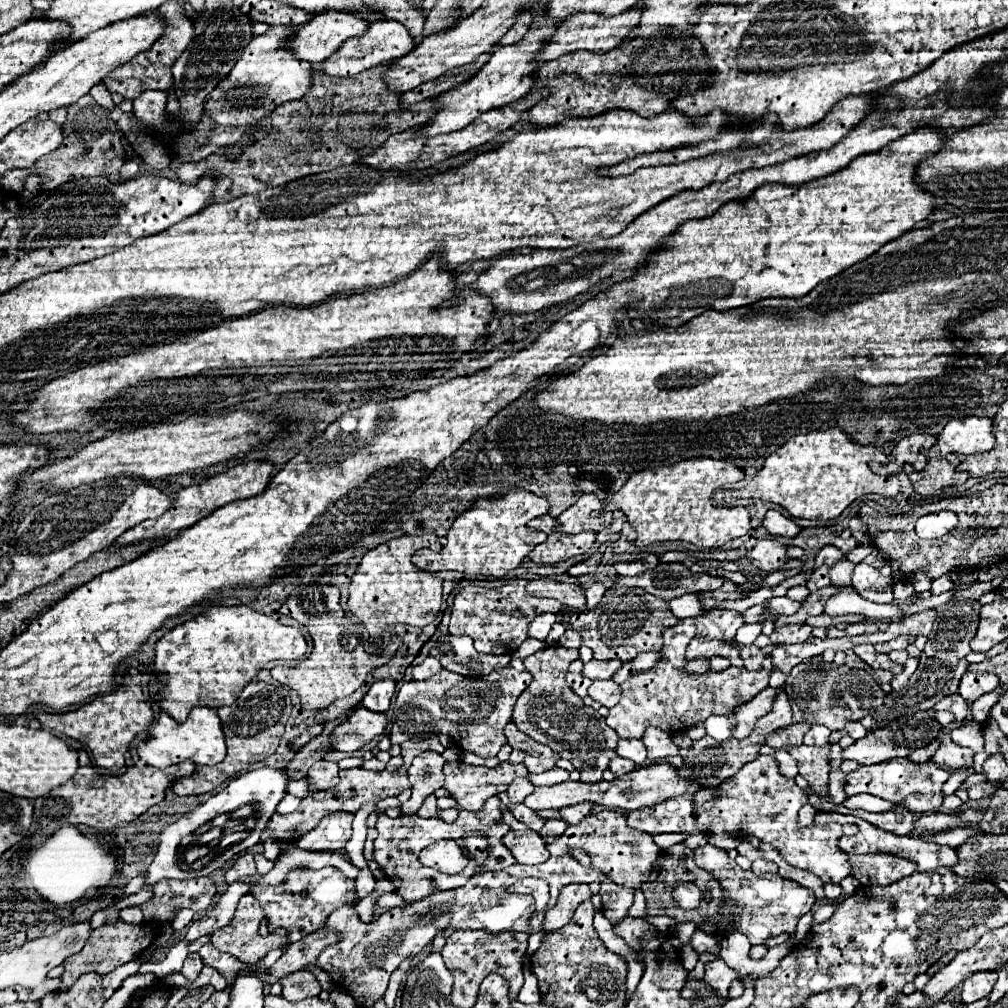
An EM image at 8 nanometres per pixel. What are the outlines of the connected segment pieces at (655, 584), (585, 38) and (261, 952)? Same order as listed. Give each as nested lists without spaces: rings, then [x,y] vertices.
[[[660,563],[658,567],[644,571],[636,577],[618,577],[614,585],[630,585],[646,589],[648,593],[662,597],[666,601],[682,597],[686,593],[702,593],[702,591],[714,591],[724,583],[722,577],[710,577],[710,575],[694,575],[688,571],[682,563]]]
[[[628,9],[626,13],[620,15],[612,15],[612,17],[604,17],[598,13],[574,13],[574,17],[568,17],[556,31],[556,35],[552,37],[550,43],[546,43],[542,47],[542,51],[538,53],[538,61],[552,61],[558,59],[566,53],[572,51],[580,51],[580,49],[590,49],[592,53],[608,53],[612,49],[616,49],[624,39],[628,39],[628,33],[640,25],[640,9]]]
[[[248,893],[240,899],[238,903],[238,909],[236,909],[236,915],[234,919],[230,921],[230,925],[222,927],[220,931],[216,931],[210,939],[212,939],[212,945],[218,947],[220,951],[232,955],[232,957],[238,957],[242,963],[246,965],[256,965],[258,961],[262,961],[266,957],[266,953],[270,949],[282,949],[288,945],[288,933],[286,929],[274,929],[270,931],[266,937],[260,937],[258,935],[258,925],[260,925],[260,919],[264,917],[264,911],[260,907],[260,903]]]

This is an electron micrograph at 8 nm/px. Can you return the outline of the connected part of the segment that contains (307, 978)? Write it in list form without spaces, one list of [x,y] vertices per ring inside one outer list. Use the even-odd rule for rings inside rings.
[[[297,971],[288,979],[280,979],[283,986],[282,995],[288,1001],[295,1002],[320,993],[320,983],[309,971]],[[290,999],[290,1000],[289,1000]]]

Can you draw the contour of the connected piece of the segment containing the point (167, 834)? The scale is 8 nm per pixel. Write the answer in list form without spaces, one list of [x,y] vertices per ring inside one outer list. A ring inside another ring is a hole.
[[[260,767],[248,771],[238,779],[232,779],[206,803],[194,807],[190,813],[164,827],[160,833],[158,853],[146,871],[146,885],[154,887],[162,879],[194,879],[210,875],[212,871],[222,869],[224,863],[234,859],[238,853],[244,853],[246,849],[256,845],[262,829],[266,829],[266,821],[270,821],[276,805],[286,795],[286,781],[288,775],[284,773],[284,769]],[[234,811],[242,811],[248,815],[238,815],[238,819],[226,819],[222,823],[220,817],[232,815]]]

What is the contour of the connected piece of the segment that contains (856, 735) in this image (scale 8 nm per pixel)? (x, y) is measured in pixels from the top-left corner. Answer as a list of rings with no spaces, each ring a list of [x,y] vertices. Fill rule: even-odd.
[[[846,723],[846,727],[844,727],[842,731],[836,731],[834,735],[840,735],[840,737],[842,737],[842,735],[850,735],[854,741],[858,741],[858,739],[862,739],[866,733],[868,733],[868,731],[866,731],[860,723]]]

